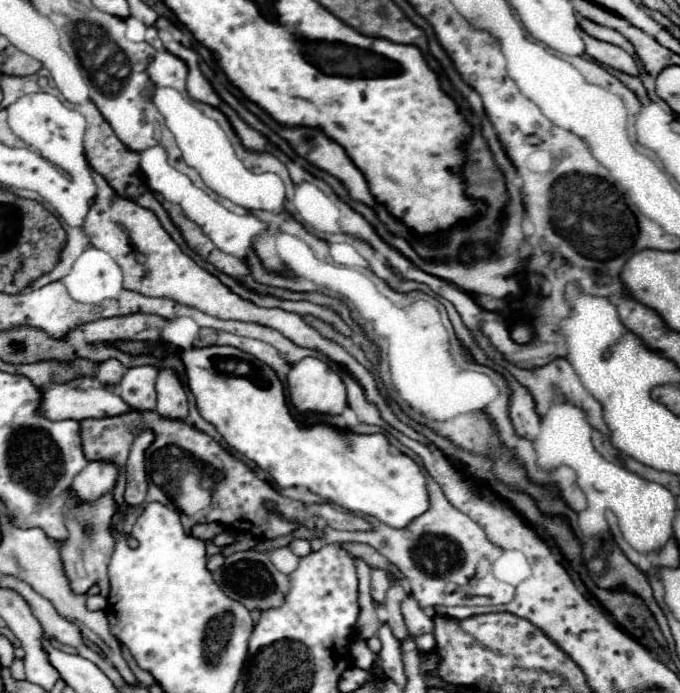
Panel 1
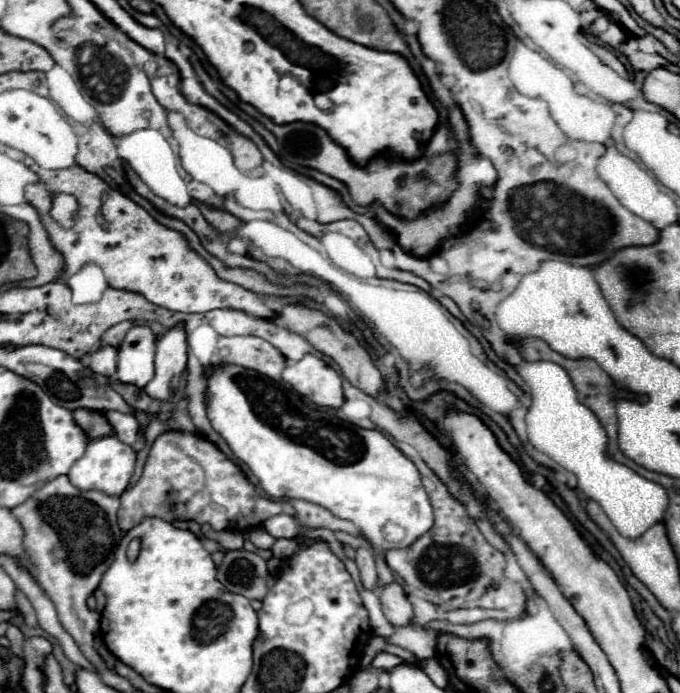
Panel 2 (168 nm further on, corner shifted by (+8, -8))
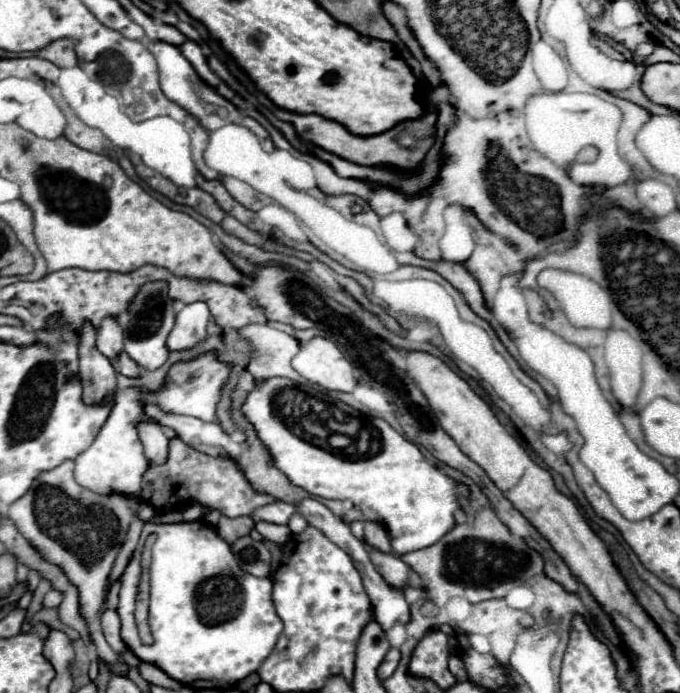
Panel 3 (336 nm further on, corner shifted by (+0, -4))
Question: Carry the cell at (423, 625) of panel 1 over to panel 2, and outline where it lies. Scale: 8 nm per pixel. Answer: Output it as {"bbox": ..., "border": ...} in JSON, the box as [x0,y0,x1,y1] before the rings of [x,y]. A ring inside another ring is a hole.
{"bbox":[377,583,413,625],"border":[[[389,583],[383,587],[377,587],[377,595],[379,595],[385,617],[393,625],[409,625],[411,623],[413,607],[399,583]]]}

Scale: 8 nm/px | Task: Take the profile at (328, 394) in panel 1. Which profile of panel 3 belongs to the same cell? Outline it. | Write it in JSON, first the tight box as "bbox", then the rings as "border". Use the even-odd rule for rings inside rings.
{"bbox":[293,337,357,393],"border":[[[315,337],[311,339],[307,345],[301,347],[301,351],[295,355],[293,359],[293,369],[305,377],[307,381],[321,385],[329,391],[343,391],[343,393],[353,393],[357,381],[353,377],[353,365],[343,357],[343,353],[335,347],[333,341],[323,339],[323,337]]]}

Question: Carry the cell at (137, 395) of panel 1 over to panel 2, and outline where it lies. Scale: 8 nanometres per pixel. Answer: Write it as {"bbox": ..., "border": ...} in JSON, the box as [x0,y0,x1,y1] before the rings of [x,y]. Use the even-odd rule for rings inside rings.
{"bbox":[117,325,157,387],"border":[[[135,325],[127,331],[117,353],[117,379],[121,383],[133,383],[145,387],[153,375],[157,337],[147,325]]]}

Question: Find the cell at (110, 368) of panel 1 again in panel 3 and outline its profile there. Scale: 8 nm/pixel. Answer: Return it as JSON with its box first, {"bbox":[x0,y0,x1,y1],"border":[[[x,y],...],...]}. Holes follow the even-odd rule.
{"bbox":[97,317,123,359],"border":[[[113,317],[103,319],[103,323],[97,331],[97,349],[107,359],[115,359],[123,353],[123,331],[121,331],[117,319],[113,319]]]}

